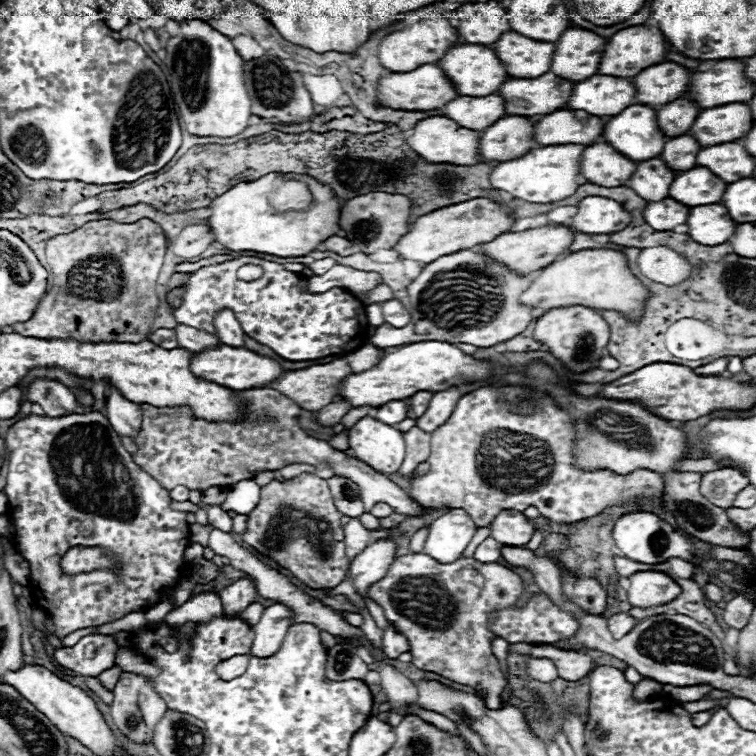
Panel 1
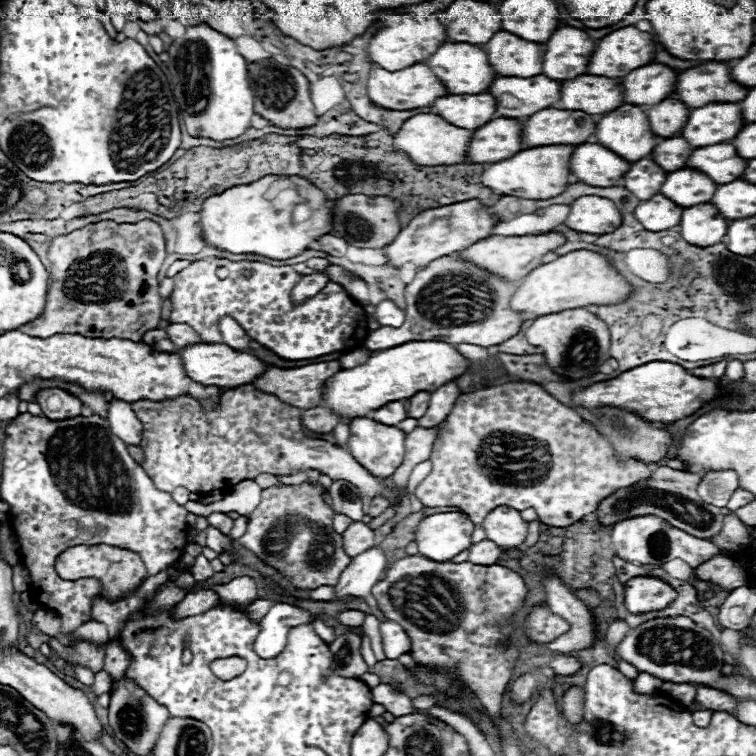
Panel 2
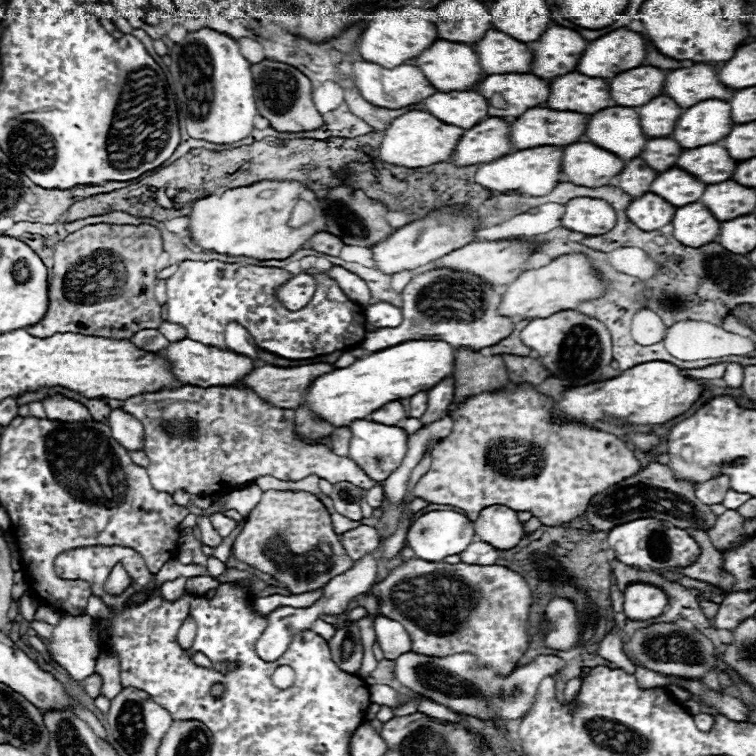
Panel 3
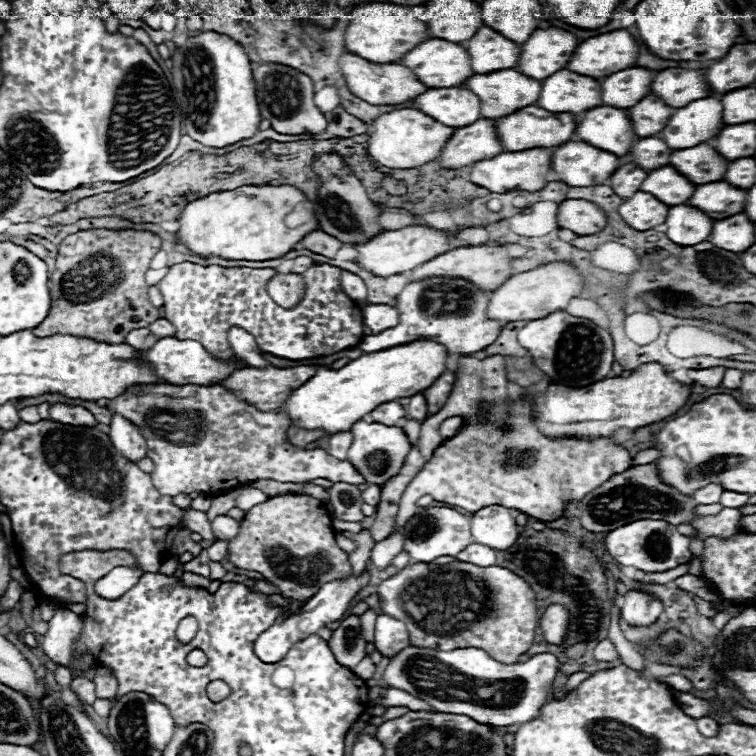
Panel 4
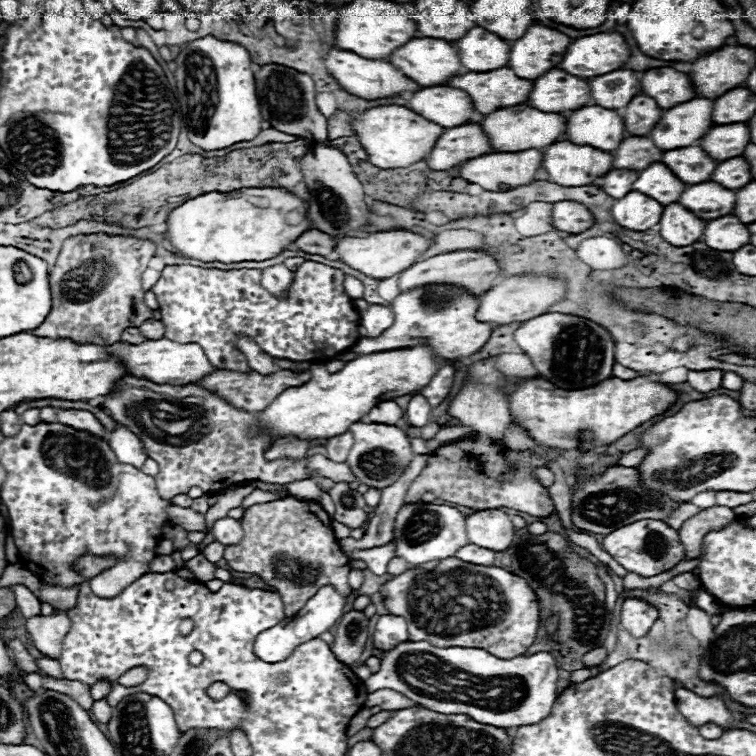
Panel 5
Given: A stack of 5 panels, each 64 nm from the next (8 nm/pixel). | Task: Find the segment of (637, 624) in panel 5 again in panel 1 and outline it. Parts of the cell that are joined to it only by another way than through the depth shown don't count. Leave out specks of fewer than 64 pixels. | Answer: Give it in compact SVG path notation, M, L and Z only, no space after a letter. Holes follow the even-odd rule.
M648 570L648 572L636 572L630 576L630 588L628 588L628 600L632 606L658 606L674 600L682 588L664 572Z

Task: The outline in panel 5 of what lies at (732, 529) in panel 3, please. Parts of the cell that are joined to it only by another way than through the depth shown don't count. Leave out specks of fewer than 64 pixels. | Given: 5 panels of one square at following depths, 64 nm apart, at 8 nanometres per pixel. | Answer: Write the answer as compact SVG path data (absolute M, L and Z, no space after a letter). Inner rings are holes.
M712 506L692 518L688 518L682 528L678 530L678 536L686 548L686 558L698 558L700 556L700 548L702 548L702 540L708 532L712 530L722 530L724 526L728 526L730 522L734 522L738 516L732 508L722 508L722 506Z

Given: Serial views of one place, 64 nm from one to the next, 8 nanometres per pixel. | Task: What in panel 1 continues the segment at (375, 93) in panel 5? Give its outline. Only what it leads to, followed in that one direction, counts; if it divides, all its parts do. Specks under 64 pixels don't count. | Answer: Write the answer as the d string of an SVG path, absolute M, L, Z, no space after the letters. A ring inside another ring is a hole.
M424 64L412 72L394 72L390 76L382 76L378 84L380 102L390 108L402 108L402 110L410 110L410 108L436 110L436 108L442 108L442 104L448 104L450 100L454 100L454 96L460 96L456 86L436 64Z

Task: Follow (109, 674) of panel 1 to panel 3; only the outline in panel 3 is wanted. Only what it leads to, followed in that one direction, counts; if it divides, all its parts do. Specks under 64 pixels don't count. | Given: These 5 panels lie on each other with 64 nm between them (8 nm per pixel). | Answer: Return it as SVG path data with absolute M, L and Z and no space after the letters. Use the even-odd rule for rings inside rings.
M92 674L88 680L84 680L80 684L86 688L90 698L98 698L100 692L102 692L102 676L98 676L98 674Z

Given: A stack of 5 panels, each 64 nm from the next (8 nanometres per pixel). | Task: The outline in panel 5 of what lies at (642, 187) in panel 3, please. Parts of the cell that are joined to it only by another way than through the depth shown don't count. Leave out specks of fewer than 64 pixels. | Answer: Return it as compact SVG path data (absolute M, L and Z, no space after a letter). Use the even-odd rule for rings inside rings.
M622 168L622 170L610 170L606 176L598 178L594 184L604 188L604 192L608 192L612 198L622 198L628 192L632 192L634 180L638 180L638 172Z

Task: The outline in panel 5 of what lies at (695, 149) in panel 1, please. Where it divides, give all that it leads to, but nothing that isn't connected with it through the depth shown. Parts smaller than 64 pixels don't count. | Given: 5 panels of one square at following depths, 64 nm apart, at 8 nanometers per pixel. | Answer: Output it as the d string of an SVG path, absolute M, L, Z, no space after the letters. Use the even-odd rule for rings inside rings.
M632 136L622 142L622 146L612 152L614 168L630 168L642 170L654 162L662 162L664 150L654 146L654 142L646 136Z

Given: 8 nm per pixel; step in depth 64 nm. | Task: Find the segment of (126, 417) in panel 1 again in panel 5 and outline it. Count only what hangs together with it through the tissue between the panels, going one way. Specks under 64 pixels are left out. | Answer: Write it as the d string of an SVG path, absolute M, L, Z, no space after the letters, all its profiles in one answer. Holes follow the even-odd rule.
M116 424L108 444L122 464L132 464L136 468L142 468L144 460L148 458L142 440L134 436L134 432L130 432L128 428L122 428L122 424Z

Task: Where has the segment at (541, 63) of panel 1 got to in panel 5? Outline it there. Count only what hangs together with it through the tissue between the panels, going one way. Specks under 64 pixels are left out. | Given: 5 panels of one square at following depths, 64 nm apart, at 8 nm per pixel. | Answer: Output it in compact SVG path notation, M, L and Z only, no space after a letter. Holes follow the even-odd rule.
M476 26L462 40L452 42L470 72L490 72L504 68L510 60L510 44L500 36Z

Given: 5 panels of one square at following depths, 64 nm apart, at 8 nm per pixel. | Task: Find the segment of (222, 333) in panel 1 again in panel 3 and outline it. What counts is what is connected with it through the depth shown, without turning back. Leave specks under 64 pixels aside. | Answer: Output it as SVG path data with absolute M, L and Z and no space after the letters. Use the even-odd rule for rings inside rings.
M228 322L224 328L224 340L226 340L226 348L230 348L236 354L244 354L252 360L256 360L256 342L254 338L246 332L246 328L242 328L236 322Z

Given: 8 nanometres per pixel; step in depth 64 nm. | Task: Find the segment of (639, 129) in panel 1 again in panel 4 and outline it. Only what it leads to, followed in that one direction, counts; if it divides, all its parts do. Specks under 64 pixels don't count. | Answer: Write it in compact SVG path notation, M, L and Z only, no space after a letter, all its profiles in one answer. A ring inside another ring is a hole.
M600 106L582 112L574 138L612 152L618 158L626 156L634 146L634 140L638 140L628 112L612 106Z

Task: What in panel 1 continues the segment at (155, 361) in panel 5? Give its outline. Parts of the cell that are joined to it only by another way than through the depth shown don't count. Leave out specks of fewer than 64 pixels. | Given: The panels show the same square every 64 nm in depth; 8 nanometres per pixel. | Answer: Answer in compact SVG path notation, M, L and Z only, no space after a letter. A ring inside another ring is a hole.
M212 348L212 350L202 350L198 354L194 354L194 360L190 364L190 370L196 376L202 376L210 382L216 382L220 386L226 386L230 390L250 390L250 388L266 388L270 382L278 380L280 374L284 372L284 368L266 356L260 356L256 352L250 352L246 348Z

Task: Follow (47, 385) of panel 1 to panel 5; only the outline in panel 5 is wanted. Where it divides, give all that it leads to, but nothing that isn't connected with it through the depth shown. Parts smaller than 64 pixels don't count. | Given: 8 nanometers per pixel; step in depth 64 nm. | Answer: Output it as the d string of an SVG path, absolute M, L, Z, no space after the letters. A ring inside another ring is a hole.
M58 410L58 422L78 428L78 430L86 430L86 432L100 436L100 438L108 438L106 428L88 410Z

